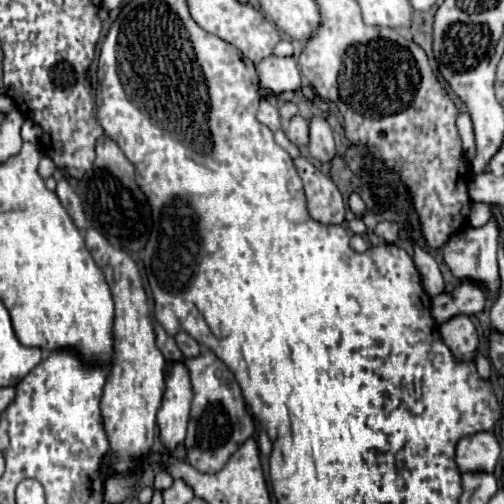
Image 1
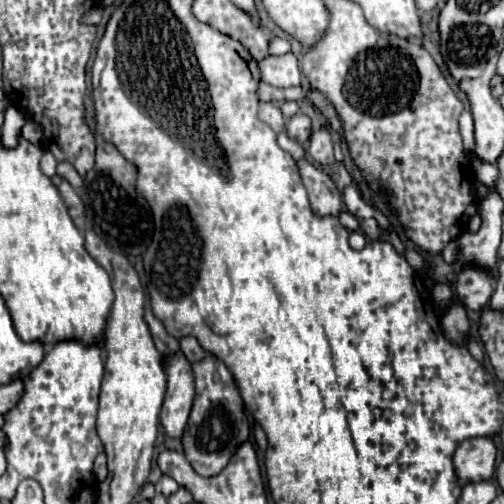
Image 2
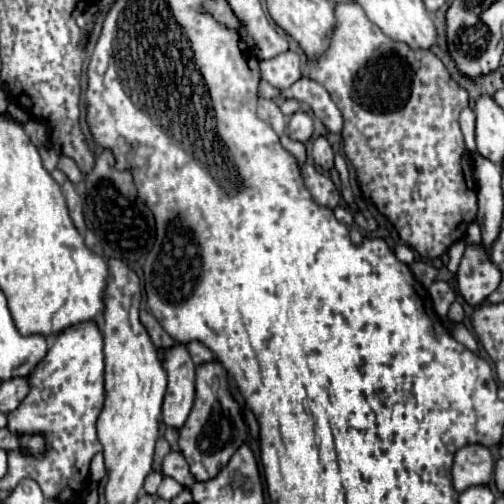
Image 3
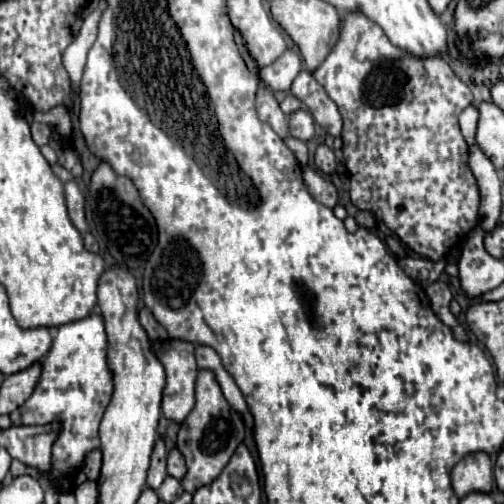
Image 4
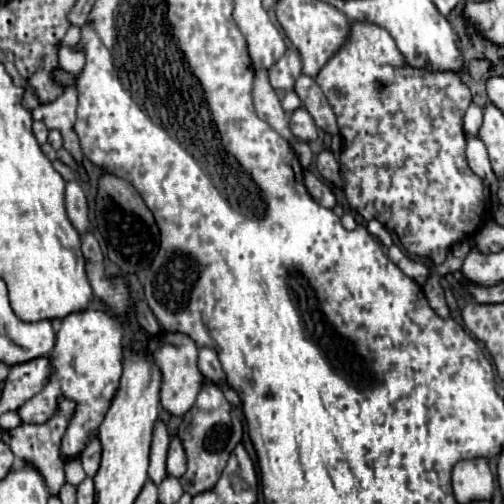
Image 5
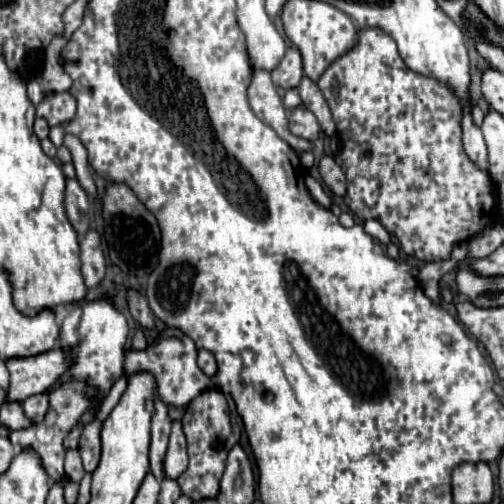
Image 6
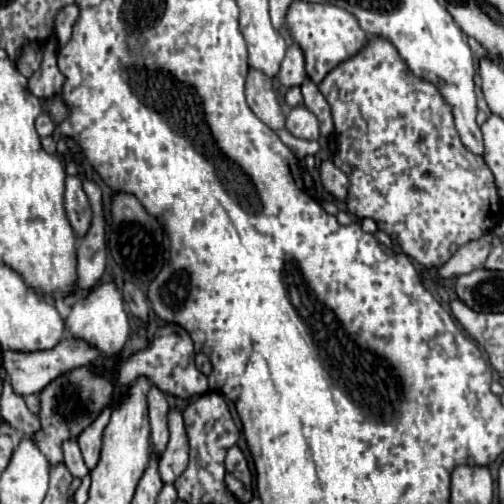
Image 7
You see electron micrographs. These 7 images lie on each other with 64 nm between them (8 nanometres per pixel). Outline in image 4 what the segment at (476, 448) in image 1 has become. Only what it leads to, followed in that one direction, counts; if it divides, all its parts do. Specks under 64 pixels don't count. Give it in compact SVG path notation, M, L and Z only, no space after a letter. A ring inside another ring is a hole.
M486 452L468 454L452 468L452 488L458 498L464 496L464 492L472 492L472 488L484 488L484 492L490 492L492 482L492 460Z

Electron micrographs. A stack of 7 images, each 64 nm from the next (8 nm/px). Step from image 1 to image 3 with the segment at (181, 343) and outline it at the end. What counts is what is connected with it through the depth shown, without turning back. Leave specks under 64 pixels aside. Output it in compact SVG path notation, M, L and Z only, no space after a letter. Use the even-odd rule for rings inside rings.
M198 340L188 342L186 348L188 348L194 364L204 364L204 362L208 362L208 360L214 360L214 354L212 354L208 348L204 348L204 344L200 344Z

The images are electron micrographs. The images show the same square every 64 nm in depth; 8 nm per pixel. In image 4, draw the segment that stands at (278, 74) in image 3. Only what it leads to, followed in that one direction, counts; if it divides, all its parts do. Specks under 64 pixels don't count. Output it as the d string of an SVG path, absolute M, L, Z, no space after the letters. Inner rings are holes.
M286 50L272 66L266 66L266 68L260 68L260 78L264 84L268 84L274 92L276 90L284 90L288 92L294 78L298 76L300 72L300 56L292 50Z

